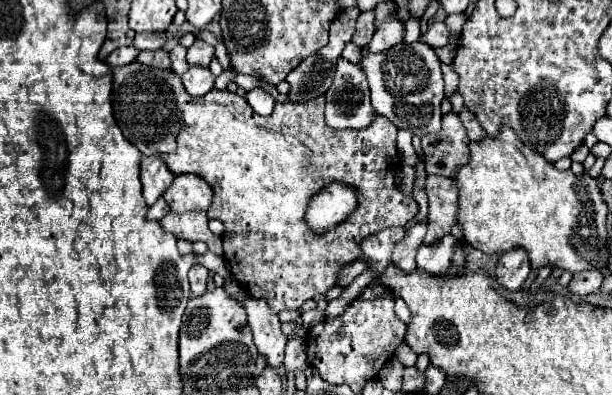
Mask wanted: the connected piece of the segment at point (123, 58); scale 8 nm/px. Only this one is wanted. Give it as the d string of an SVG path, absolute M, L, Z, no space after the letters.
M129 45L129 47L119 47L117 51L113 51L113 55L109 55L107 63L109 63L111 67L127 65L127 63L135 61L137 55L139 55L139 51L137 51L137 47L133 47L133 45Z

